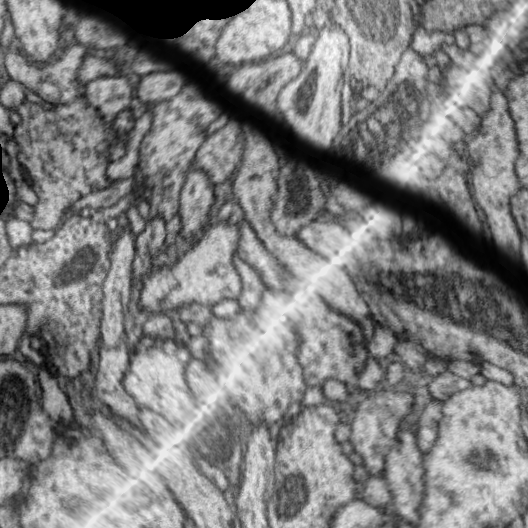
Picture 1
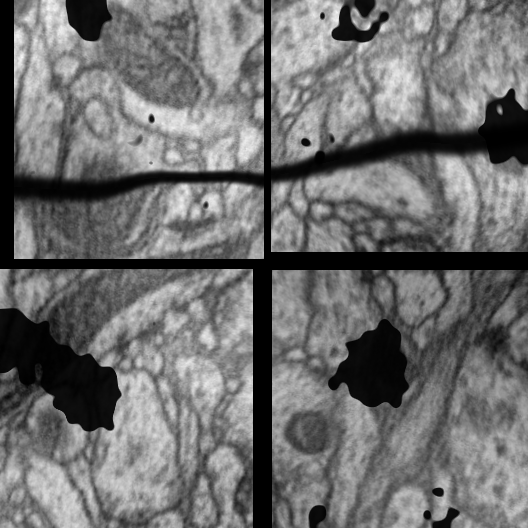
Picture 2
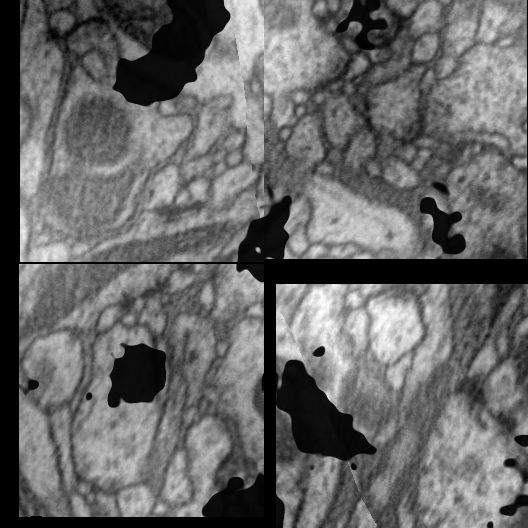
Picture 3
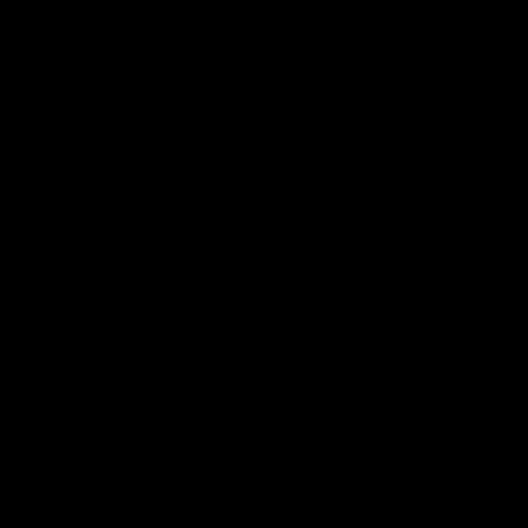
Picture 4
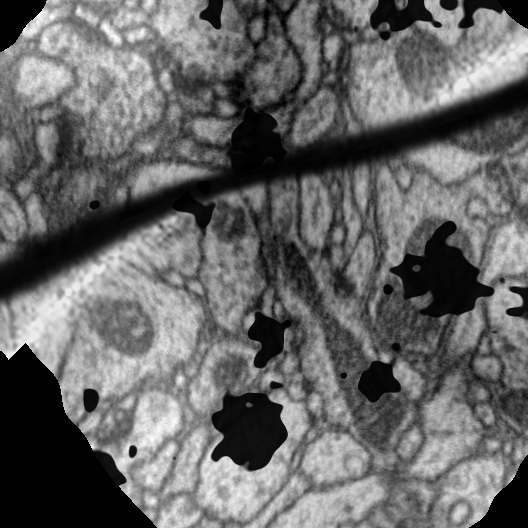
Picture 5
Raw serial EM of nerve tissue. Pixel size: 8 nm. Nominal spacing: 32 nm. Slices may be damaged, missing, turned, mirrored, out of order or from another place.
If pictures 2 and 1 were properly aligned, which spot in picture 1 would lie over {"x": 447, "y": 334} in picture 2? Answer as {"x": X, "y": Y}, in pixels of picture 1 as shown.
{"x": 127, "y": 429}

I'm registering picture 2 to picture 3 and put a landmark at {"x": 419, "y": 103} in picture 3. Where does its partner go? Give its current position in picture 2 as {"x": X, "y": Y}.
{"x": 422, "y": 89}

